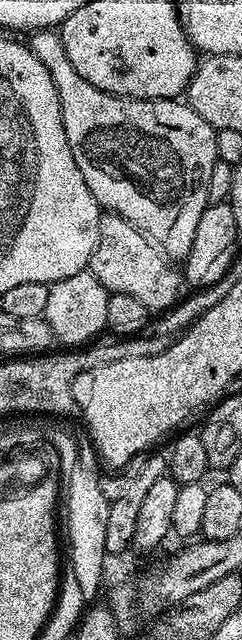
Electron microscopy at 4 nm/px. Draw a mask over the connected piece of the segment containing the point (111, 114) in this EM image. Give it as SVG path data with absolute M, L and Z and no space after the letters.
M59 31L33 32L27 37L26 43L42 66L50 70L50 78L54 78L58 102L62 106L62 122L74 162L78 162L78 170L82 170L82 178L101 209L126 218L126 222L155 242L165 256L187 256L190 242L194 242L194 230L198 230L198 222L209 205L210 170L214 170L218 159L217 129L207 124L188 103L179 99L130 100L127 96L111 96L90 86L90 82L86 82L86 78L82 78L82 74L70 66L70 58L66 58Z

